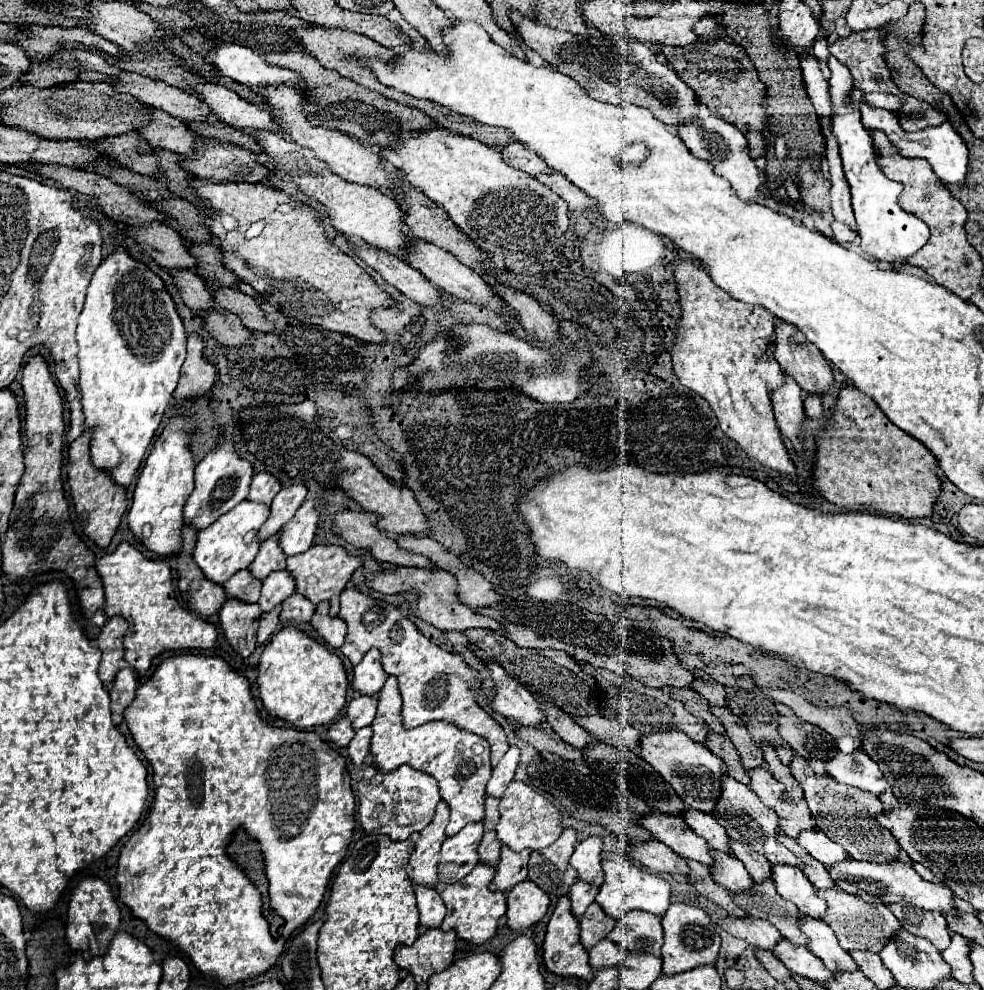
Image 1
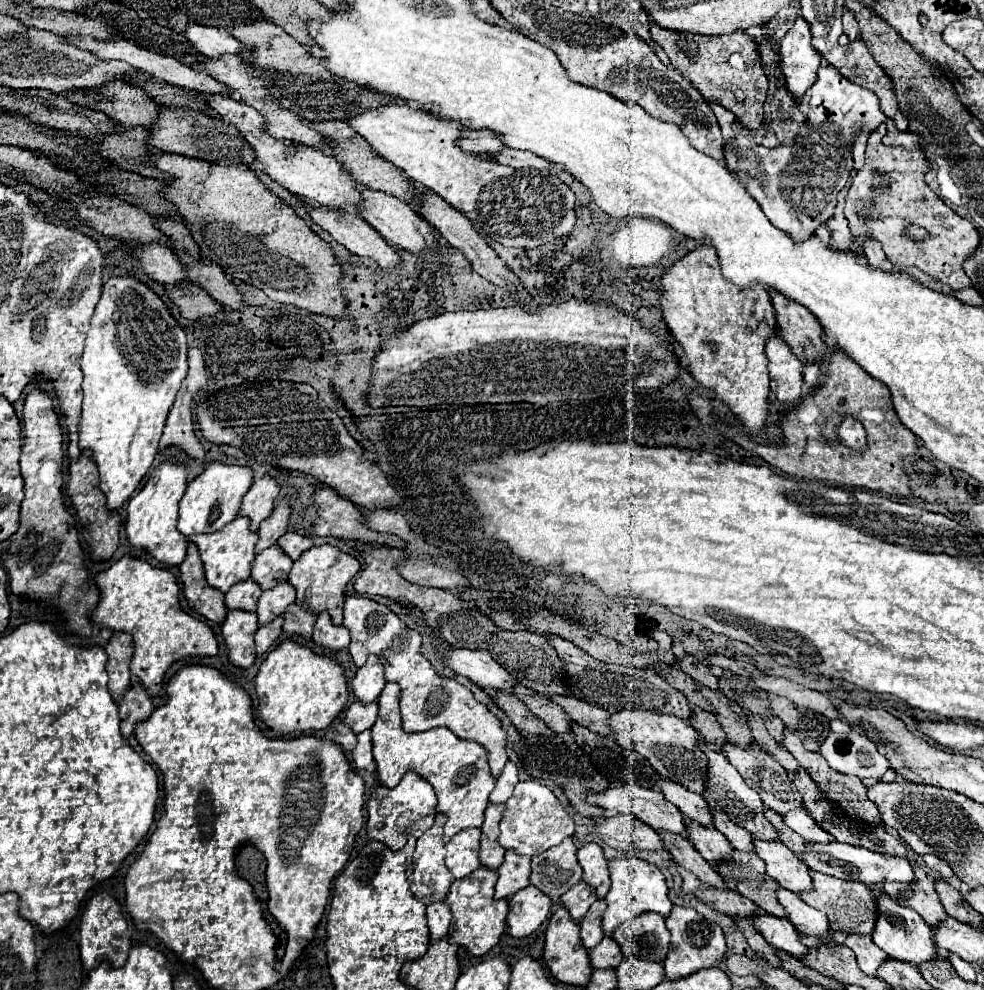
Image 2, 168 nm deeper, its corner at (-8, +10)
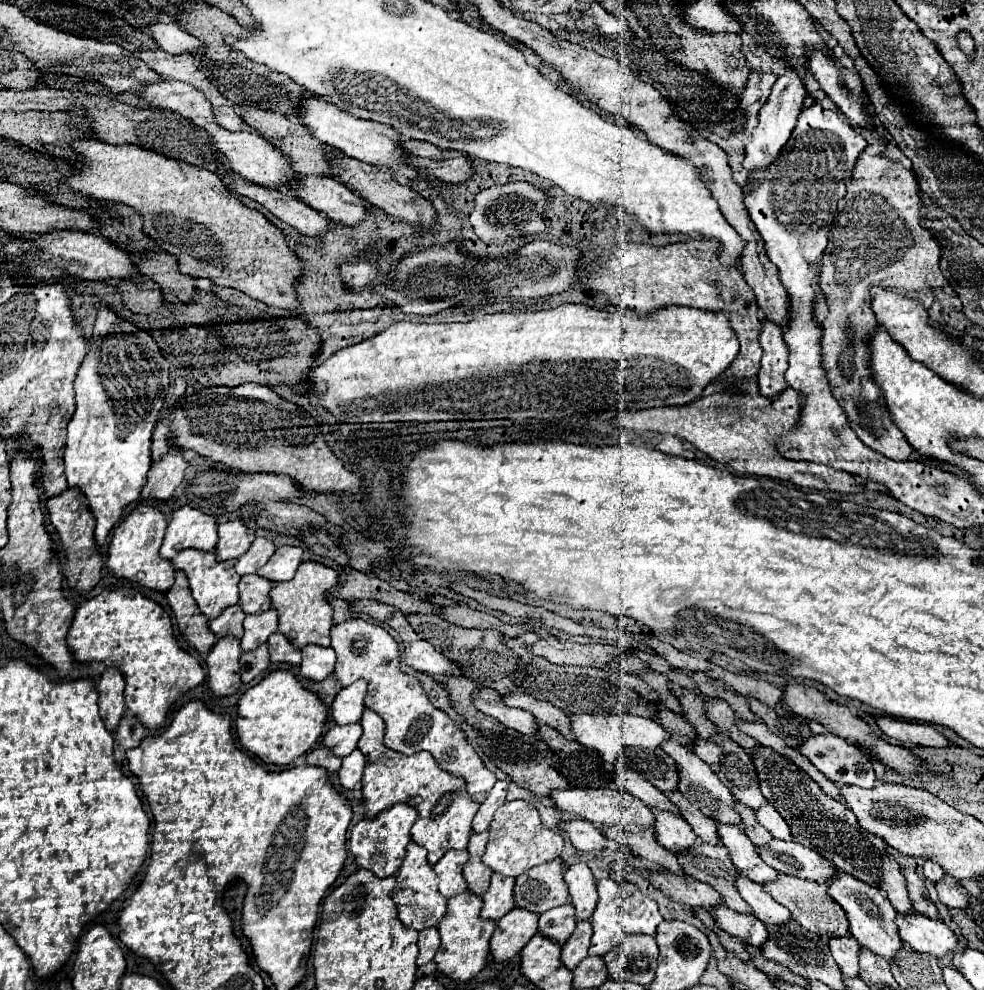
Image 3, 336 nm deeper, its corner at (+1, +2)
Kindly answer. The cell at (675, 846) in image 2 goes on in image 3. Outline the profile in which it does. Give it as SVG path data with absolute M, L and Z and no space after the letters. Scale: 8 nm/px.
M628 824L628 826L600 826L600 830L604 832L606 838L610 838L622 846L628 846L634 854L642 856L644 860L660 864L670 872L682 874L676 854L662 848L656 842L656 836L650 828L638 828L636 824Z

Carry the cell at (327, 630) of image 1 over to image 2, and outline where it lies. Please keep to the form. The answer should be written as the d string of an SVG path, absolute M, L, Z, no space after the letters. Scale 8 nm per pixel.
M321 612L315 622L313 640L331 650L341 650L341 648L349 646L349 632L347 632L347 628L343 628L343 624L339 624L339 626L333 624L329 612Z

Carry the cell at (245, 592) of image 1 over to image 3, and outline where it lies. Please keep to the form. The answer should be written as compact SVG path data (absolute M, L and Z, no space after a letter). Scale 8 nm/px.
M238 604L230 606L216 620L210 622L210 630L216 634L216 638L220 638L220 636L240 638L242 636L242 622L244 622L244 618L246 618L246 614L242 612L242 608Z

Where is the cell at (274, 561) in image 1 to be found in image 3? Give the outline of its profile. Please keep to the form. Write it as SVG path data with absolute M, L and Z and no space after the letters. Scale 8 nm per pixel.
M252 574L252 576L242 576L238 588L240 588L240 608L244 610L244 614L258 614L258 612L266 612L270 608L270 590L272 590L272 582Z

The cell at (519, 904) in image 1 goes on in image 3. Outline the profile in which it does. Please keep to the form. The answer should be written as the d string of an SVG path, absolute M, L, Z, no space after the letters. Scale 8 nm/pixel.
M514 908L496 922L490 940L490 954L496 962L506 962L516 956L526 942L538 932L538 914Z

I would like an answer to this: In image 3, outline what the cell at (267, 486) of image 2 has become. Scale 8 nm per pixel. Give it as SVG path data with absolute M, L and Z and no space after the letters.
M240 520L234 522L224 522L218 526L218 544L216 544L216 556L218 562L230 560L230 558L240 558L250 544L254 542L256 534L248 532L248 526Z

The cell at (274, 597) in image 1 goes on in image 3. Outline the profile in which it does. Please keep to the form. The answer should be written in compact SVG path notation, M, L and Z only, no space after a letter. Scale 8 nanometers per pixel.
M266 610L262 614L246 616L242 650L252 652L254 648L258 648L258 644L264 644L276 628L278 628L278 612L276 610Z

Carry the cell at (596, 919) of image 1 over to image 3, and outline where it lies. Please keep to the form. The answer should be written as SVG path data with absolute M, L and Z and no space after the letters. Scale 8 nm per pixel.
M588 920L578 922L572 936L562 946L560 960L568 970L574 970L574 966L578 966L582 962L582 958L588 956L590 938L592 938L592 924Z

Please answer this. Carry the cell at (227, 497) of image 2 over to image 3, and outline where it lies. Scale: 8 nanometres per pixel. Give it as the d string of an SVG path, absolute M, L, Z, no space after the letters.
M182 506L172 514L172 522L166 528L166 536L160 548L164 560L172 560L178 550L194 548L202 552L212 552L216 548L216 518Z

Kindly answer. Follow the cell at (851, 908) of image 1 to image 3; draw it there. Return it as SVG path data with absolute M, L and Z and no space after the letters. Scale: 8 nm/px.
M780 874L778 880L764 884L764 890L782 906L786 906L792 914L792 920L796 920L802 928L818 934L820 938L828 940L834 936L848 936L848 920L844 910L826 894L826 884L818 884L812 880L802 880L796 876Z

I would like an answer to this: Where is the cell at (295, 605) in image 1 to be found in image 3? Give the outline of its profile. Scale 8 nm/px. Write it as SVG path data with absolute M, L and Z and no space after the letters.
M274 632L268 638L268 650L270 650L270 662L282 662L282 664L300 666L300 660L302 660L300 652L280 632Z

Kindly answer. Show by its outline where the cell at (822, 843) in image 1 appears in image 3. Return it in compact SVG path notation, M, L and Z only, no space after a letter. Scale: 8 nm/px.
M762 804L762 808L756 808L756 810L754 810L754 818L756 818L758 824L762 824L774 838L792 840L790 828L786 826L786 822L782 820L782 816L780 816L770 804Z

